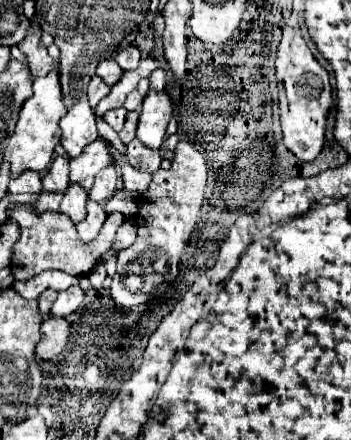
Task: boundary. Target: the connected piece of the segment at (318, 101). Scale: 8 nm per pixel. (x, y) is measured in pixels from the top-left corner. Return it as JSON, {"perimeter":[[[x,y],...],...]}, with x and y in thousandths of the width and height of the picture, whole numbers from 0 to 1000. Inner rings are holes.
{"perimeter":[[[809,66],[809,84],[786,130],[786,180],[803,193],[798,211],[798,275],[809,302],[809,330],[860,366],[889,366],[923,334],[929,280],[946,243],[946,198],[929,157],[883,125],[860,75],[826,75]]]}

